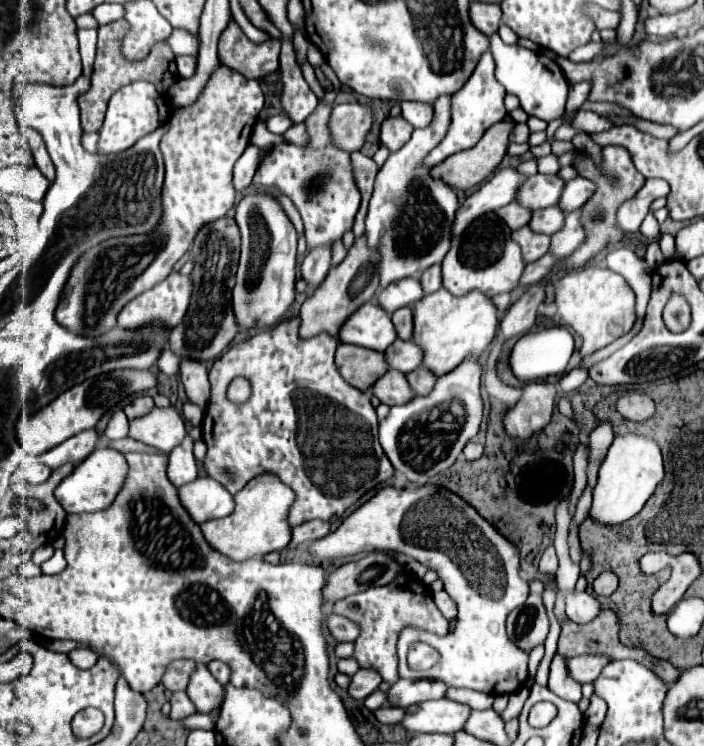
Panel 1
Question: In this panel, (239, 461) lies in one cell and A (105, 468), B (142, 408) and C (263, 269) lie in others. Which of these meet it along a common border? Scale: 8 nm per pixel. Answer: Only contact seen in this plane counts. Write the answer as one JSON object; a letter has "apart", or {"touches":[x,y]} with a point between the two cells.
{"A":"apart","B":"apart","C":{"touches":[271,326]}}

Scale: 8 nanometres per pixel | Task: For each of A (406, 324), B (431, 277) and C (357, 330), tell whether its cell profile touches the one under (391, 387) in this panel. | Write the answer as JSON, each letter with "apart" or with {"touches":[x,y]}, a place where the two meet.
{"A":"apart","B":"apart","C":"apart"}

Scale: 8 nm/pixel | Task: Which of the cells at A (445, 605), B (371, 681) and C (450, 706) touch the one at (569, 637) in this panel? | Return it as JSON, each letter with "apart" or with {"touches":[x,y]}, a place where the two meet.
{"A":"apart","B":"apart","C":"apart"}

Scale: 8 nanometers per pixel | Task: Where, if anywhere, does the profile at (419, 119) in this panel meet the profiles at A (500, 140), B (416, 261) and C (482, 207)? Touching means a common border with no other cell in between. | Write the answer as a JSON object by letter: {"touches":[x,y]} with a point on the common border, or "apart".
{"A":"apart","B":{"touches":[429,122]},"C":"apart"}

